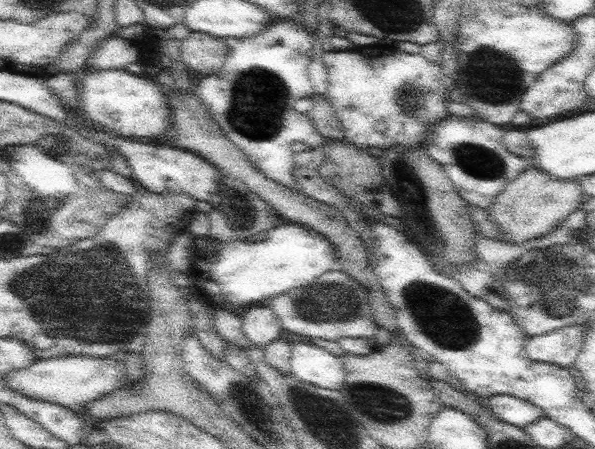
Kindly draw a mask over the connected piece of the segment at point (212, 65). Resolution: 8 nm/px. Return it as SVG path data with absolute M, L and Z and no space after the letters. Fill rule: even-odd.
M190 33L180 45L180 59L188 67L190 73L200 77L216 75L226 59L228 45L226 39L218 39L214 35Z

